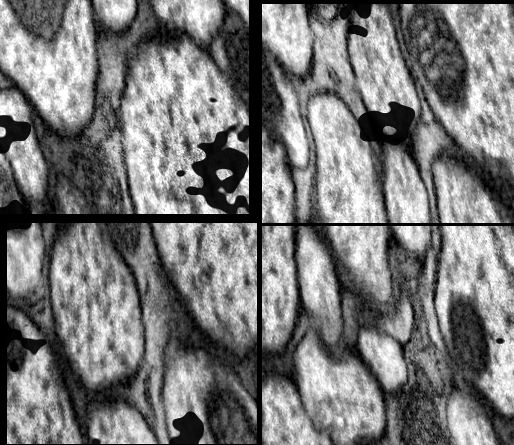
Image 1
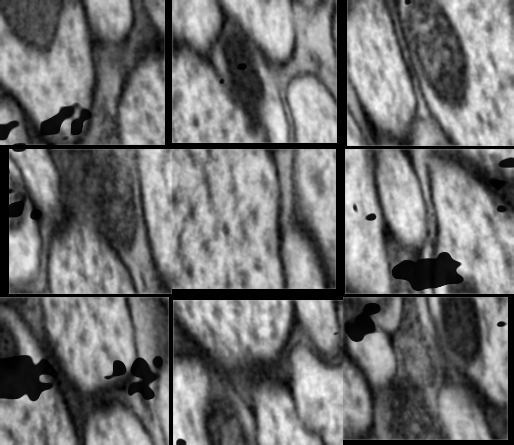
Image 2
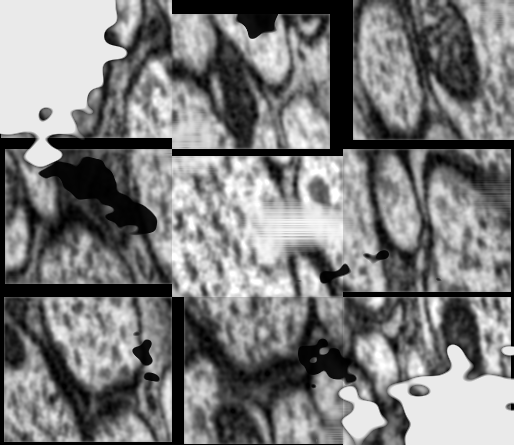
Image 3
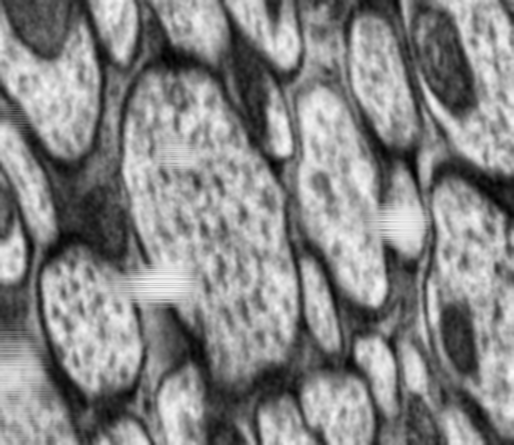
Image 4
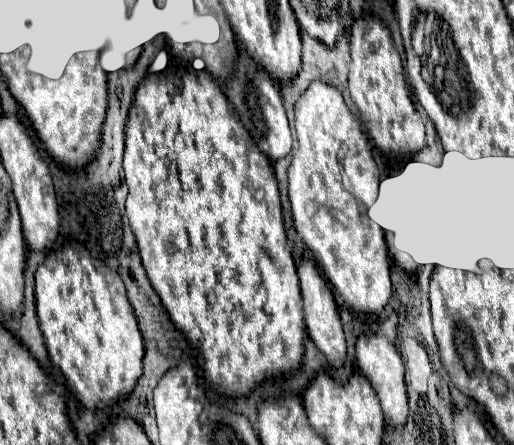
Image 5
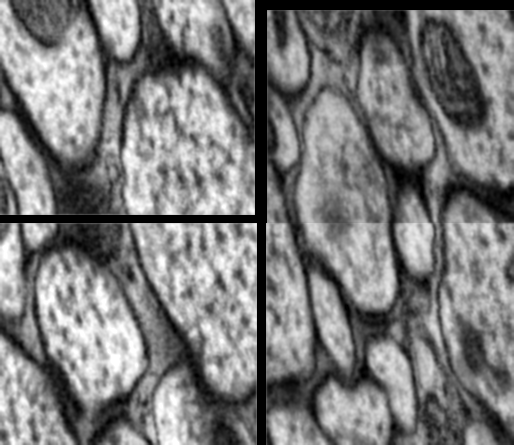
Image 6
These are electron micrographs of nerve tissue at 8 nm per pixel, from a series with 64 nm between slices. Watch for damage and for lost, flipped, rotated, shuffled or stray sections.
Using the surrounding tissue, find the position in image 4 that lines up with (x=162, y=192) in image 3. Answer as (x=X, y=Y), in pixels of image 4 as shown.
(x=157, y=207)

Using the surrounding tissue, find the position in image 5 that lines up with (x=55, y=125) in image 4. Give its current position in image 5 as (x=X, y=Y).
(x=60, y=122)

